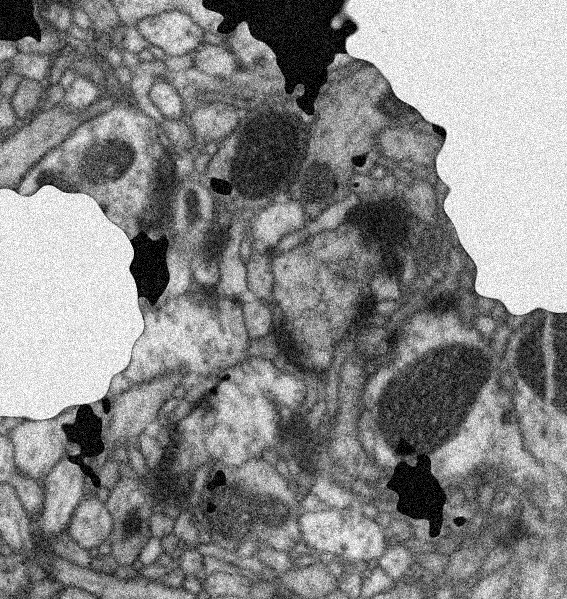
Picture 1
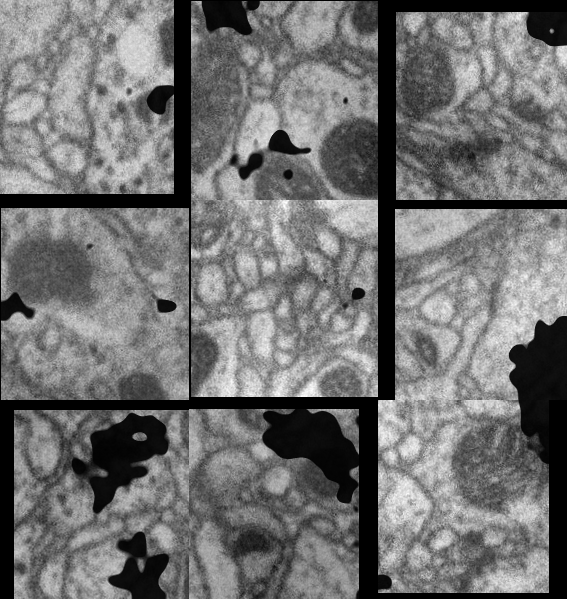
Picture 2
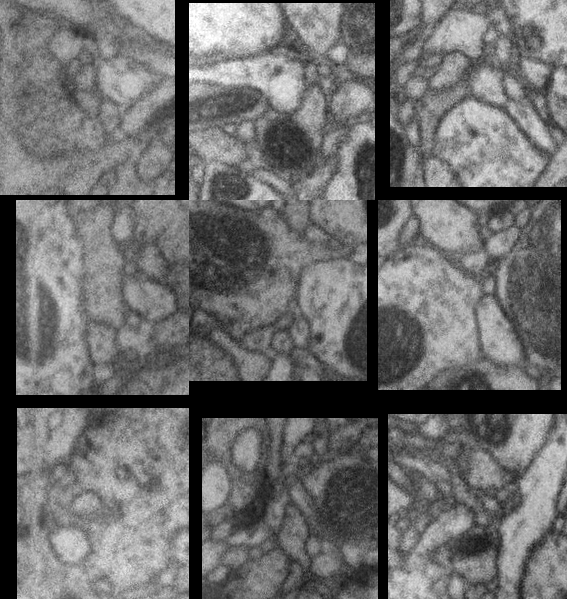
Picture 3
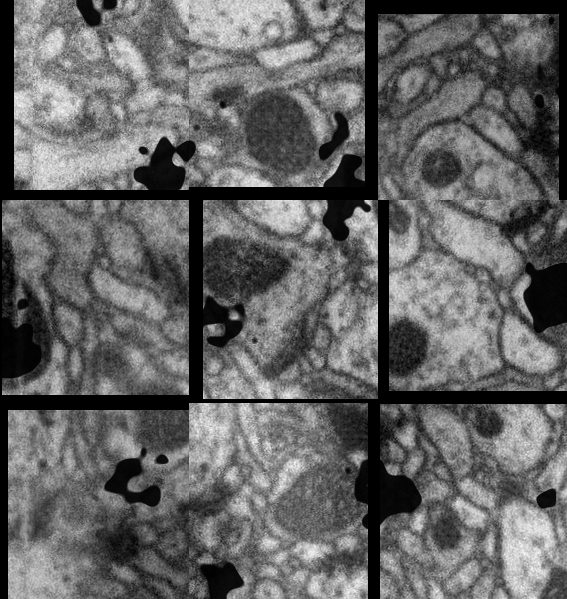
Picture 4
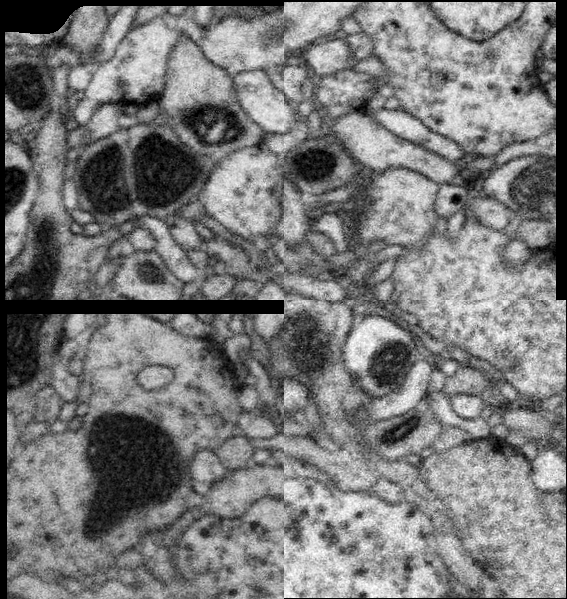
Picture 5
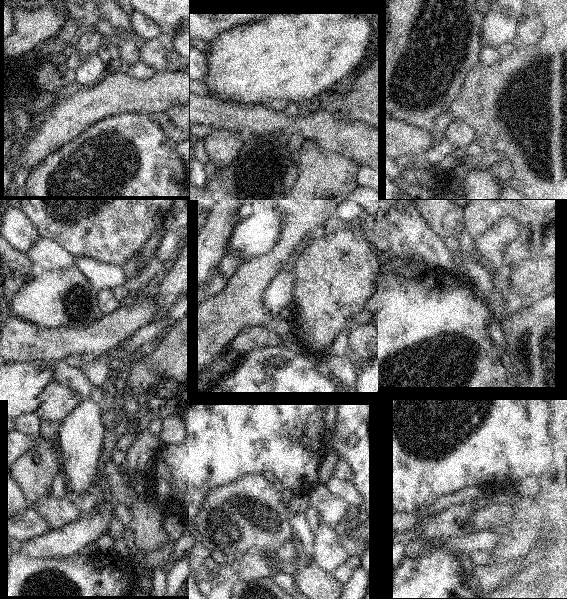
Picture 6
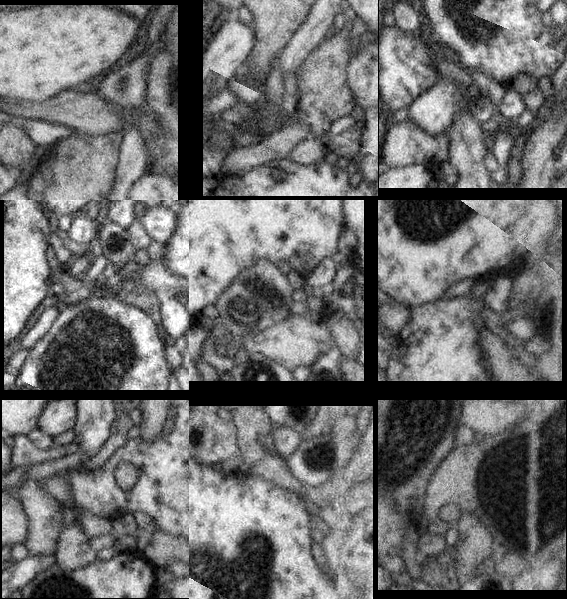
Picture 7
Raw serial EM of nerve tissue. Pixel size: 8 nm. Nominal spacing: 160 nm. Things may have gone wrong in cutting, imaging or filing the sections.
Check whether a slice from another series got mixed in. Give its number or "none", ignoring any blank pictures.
none

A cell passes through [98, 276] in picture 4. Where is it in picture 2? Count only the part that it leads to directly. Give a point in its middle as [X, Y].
[23, 107]

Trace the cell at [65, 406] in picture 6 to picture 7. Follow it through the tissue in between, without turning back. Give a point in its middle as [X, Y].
[57, 417]

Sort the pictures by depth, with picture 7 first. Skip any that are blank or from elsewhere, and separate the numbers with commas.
7, 6, 1, 4, 3, 2, 5

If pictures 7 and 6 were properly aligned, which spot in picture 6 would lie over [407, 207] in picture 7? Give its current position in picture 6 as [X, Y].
[412, 416]

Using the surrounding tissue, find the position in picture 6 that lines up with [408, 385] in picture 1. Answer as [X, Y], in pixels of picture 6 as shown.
[395, 373]

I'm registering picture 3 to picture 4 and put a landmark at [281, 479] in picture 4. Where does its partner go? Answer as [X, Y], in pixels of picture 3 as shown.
[305, 495]

